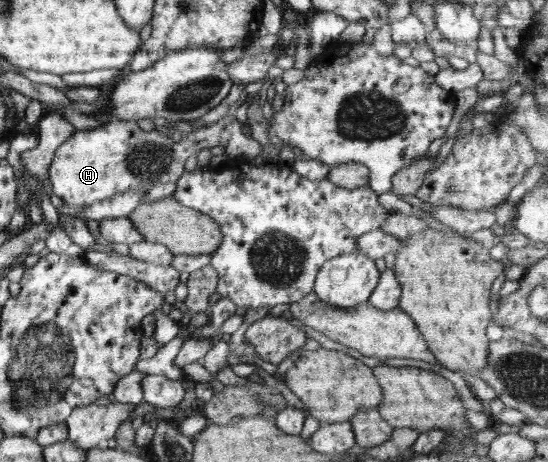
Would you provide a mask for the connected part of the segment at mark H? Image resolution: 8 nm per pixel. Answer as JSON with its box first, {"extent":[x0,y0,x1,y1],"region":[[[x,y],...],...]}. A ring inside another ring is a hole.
{"extent":[49,115,260,206],"region":[[[234,115],[221,118],[215,124],[203,129],[195,129],[183,135],[179,142],[165,137],[163,133],[143,131],[137,121],[109,121],[94,129],[76,130],[65,140],[49,165],[49,182],[53,192],[69,206],[89,206],[94,202],[110,199],[112,196],[133,190],[149,192],[157,184],[169,184],[181,178],[185,170],[185,160],[199,150],[224,146],[233,140],[233,156],[249,154],[256,156],[260,145],[255,139],[247,138],[242,124]]]}

